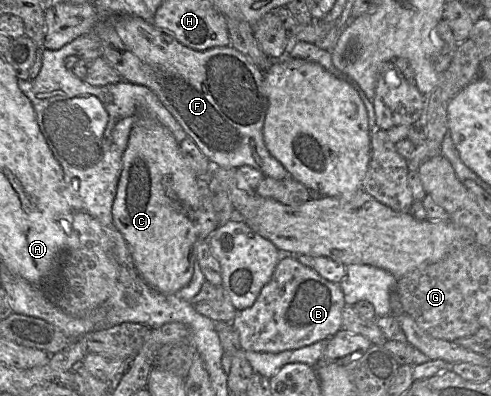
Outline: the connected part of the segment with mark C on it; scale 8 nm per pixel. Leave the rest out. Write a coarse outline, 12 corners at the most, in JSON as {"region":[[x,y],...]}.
{"region":[[140,117],[112,218],[140,276],[193,276],[196,178],[172,133]]}

